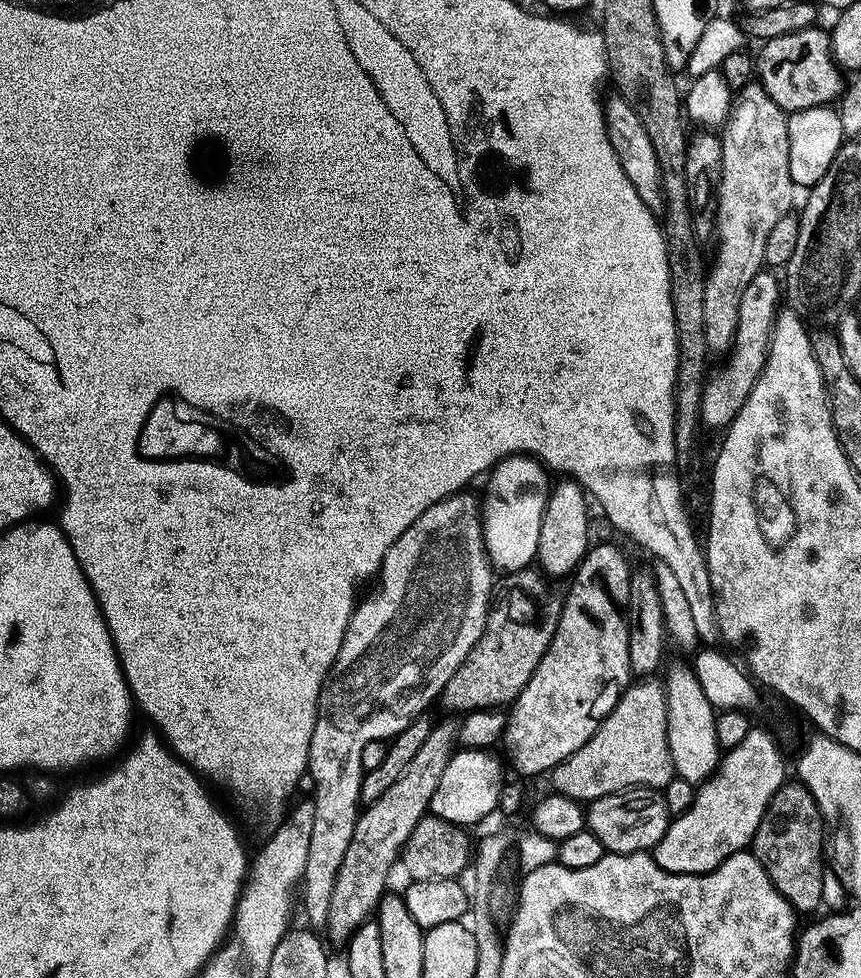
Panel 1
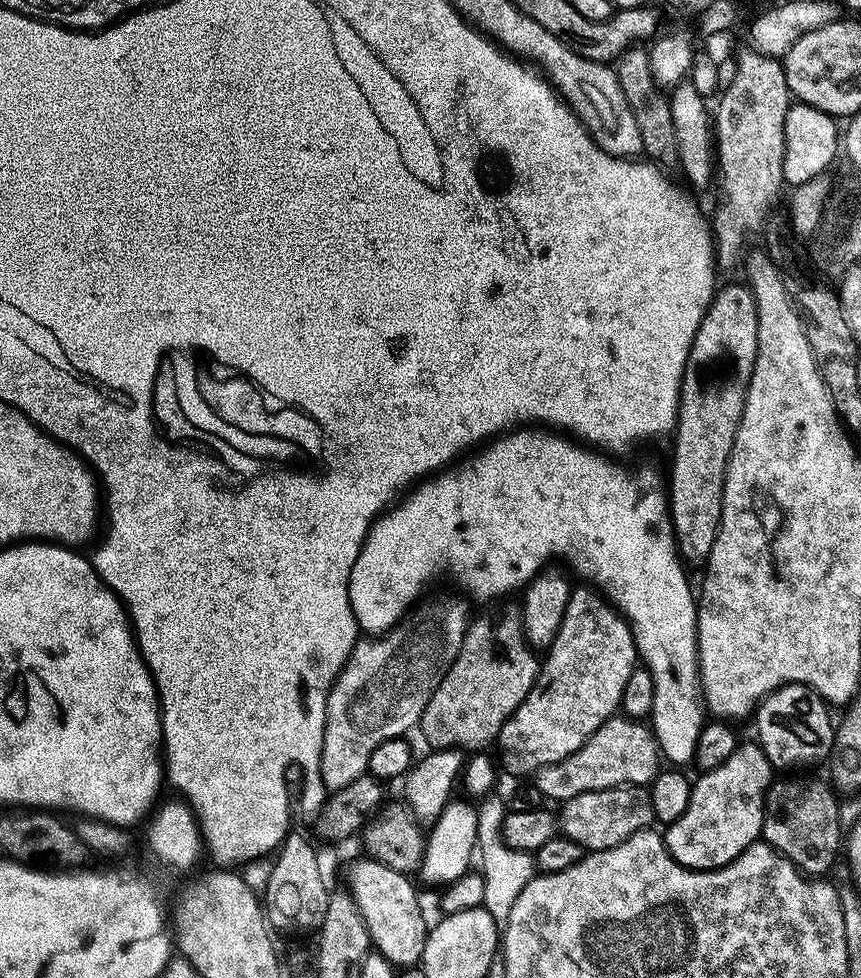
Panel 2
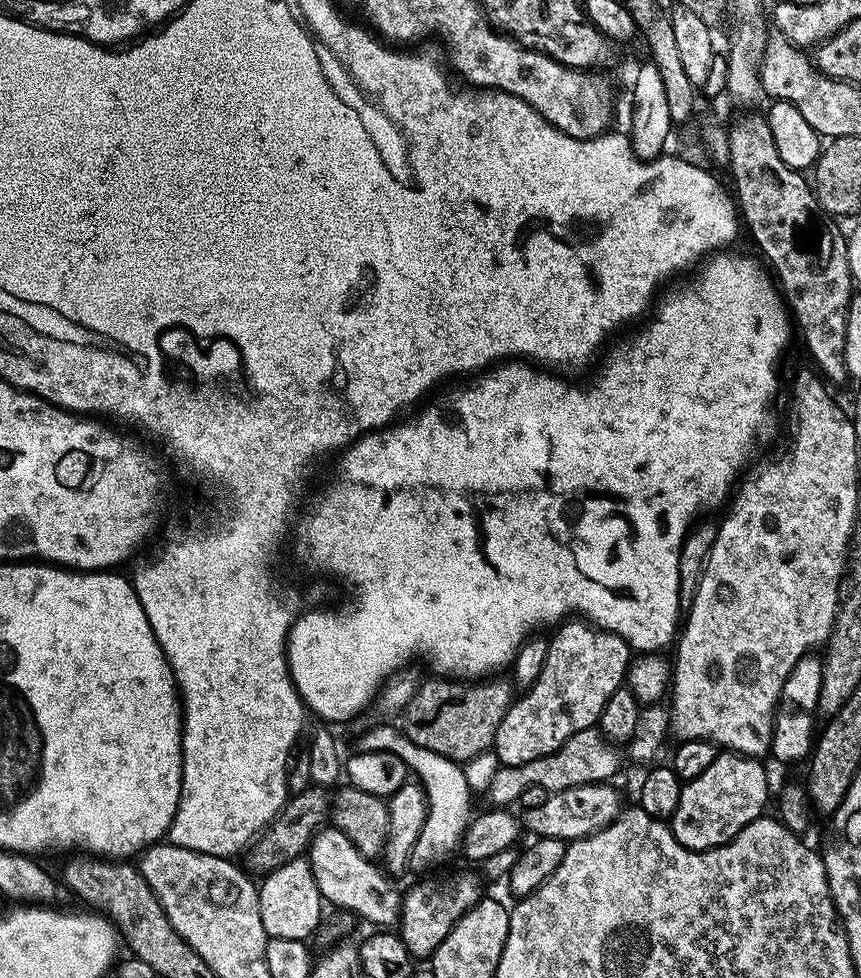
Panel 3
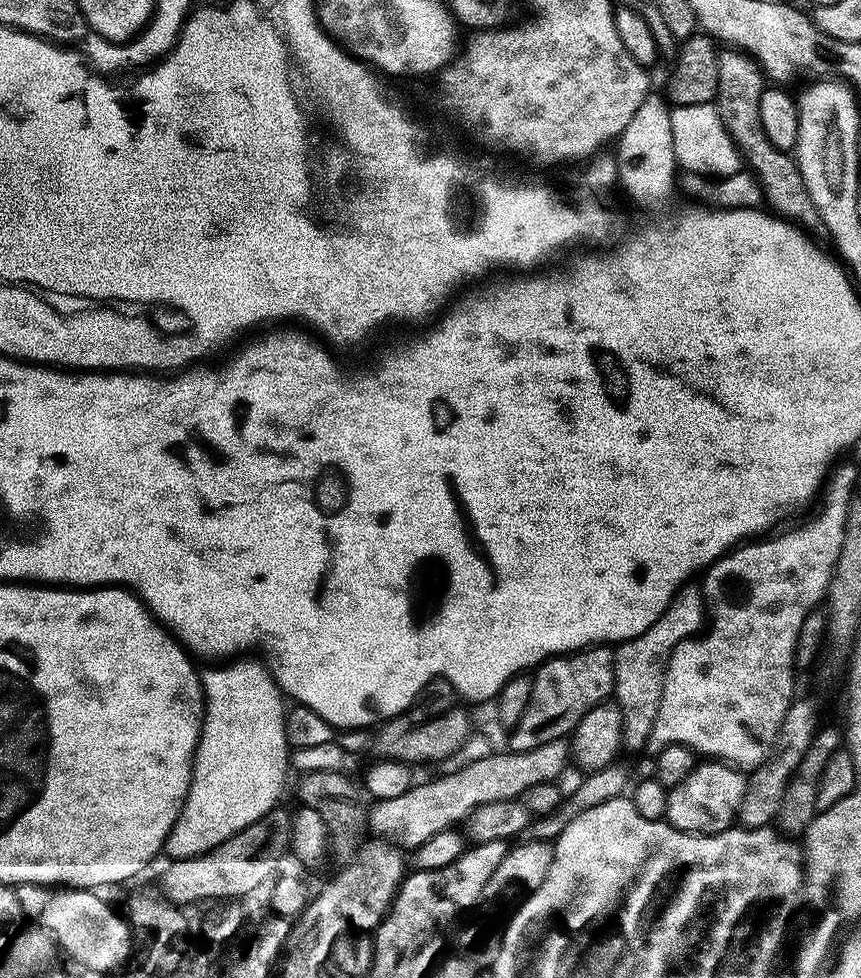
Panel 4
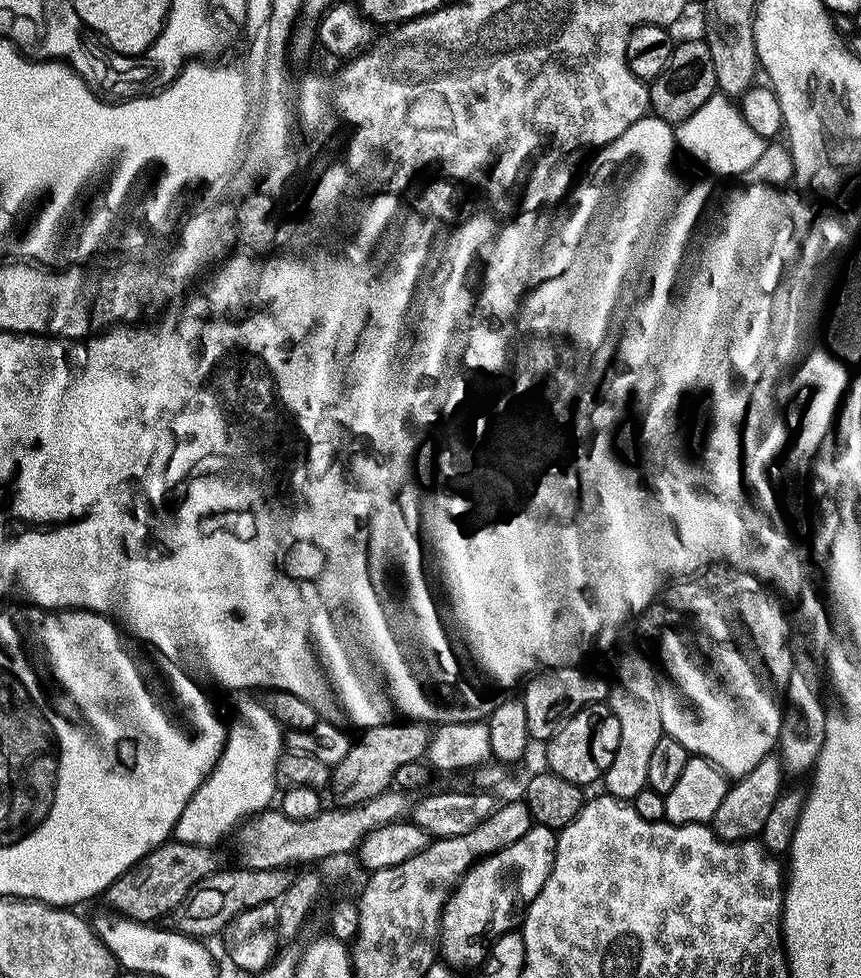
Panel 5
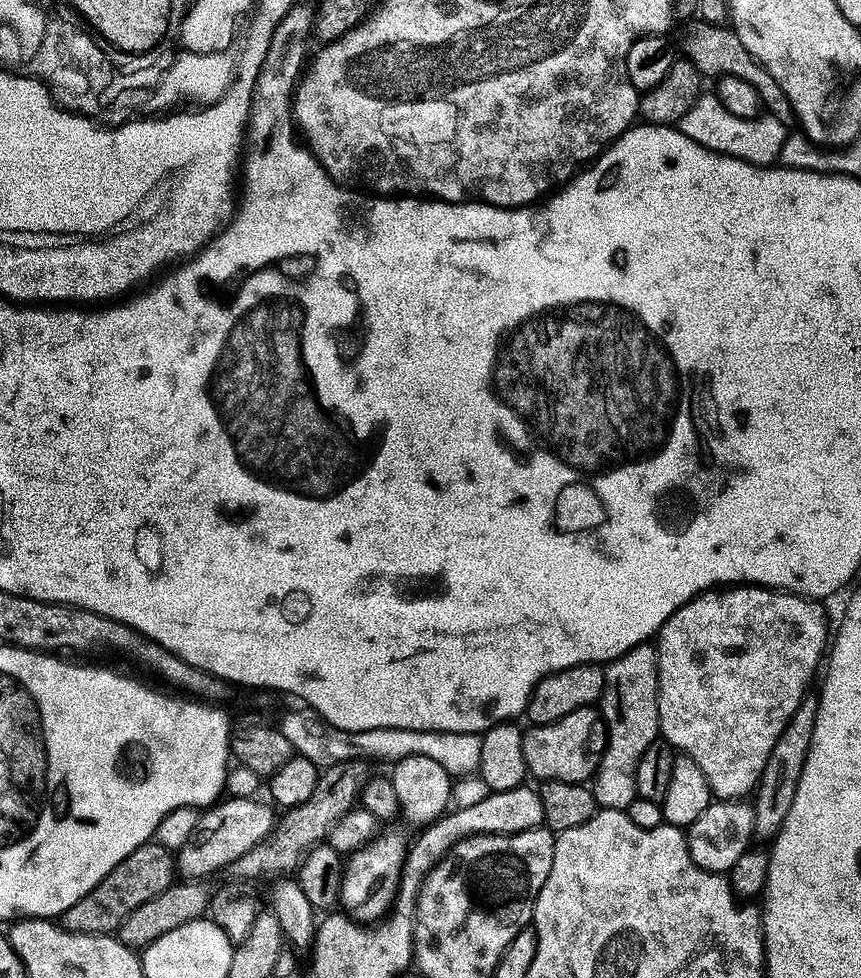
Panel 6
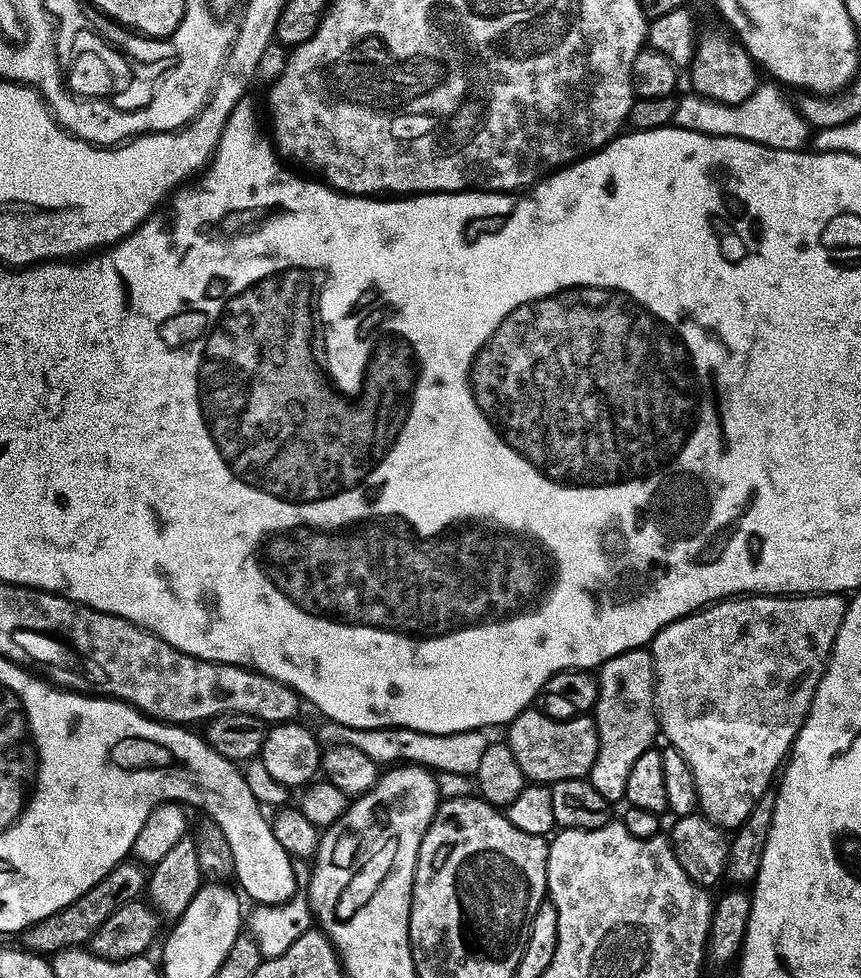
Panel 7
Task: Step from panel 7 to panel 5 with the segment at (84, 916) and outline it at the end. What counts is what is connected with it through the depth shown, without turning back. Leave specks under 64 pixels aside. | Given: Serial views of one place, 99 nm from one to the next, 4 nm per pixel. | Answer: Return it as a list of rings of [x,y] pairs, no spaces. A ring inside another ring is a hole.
[[[169,842],[154,848],[146,858],[142,858],[118,882],[108,887],[106,901],[115,915],[149,926],[168,918],[187,900],[189,894],[206,878],[218,871],[215,851],[199,848],[193,844]]]

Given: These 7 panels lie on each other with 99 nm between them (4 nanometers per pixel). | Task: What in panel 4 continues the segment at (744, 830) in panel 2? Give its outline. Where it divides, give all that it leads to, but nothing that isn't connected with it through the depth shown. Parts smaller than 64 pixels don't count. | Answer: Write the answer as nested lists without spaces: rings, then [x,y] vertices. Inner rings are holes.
[[[727,762],[697,763],[694,774],[690,774],[690,778],[682,782],[682,786],[669,791],[667,823],[679,832],[699,836],[713,836],[725,832],[737,823],[747,789],[748,776],[741,769]]]

